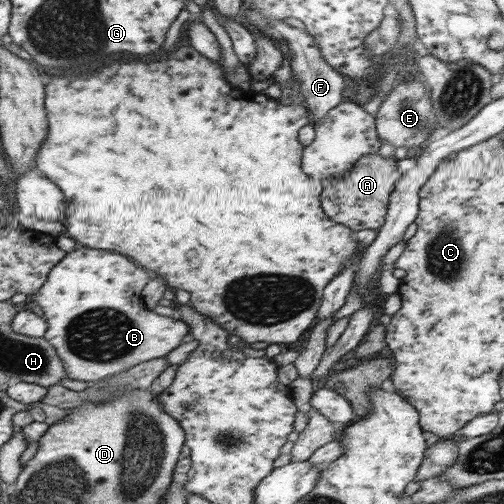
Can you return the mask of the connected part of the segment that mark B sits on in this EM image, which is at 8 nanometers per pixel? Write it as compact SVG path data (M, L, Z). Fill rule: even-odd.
M83 247L67 254L50 273L47 283L32 298L41 307L48 329L44 336L63 359L69 379L84 383L101 380L115 373L128 371L142 362L163 358L190 337L185 321L167 318L147 311L141 300L142 292L150 284L149 272L131 262L127 256L113 251Z

